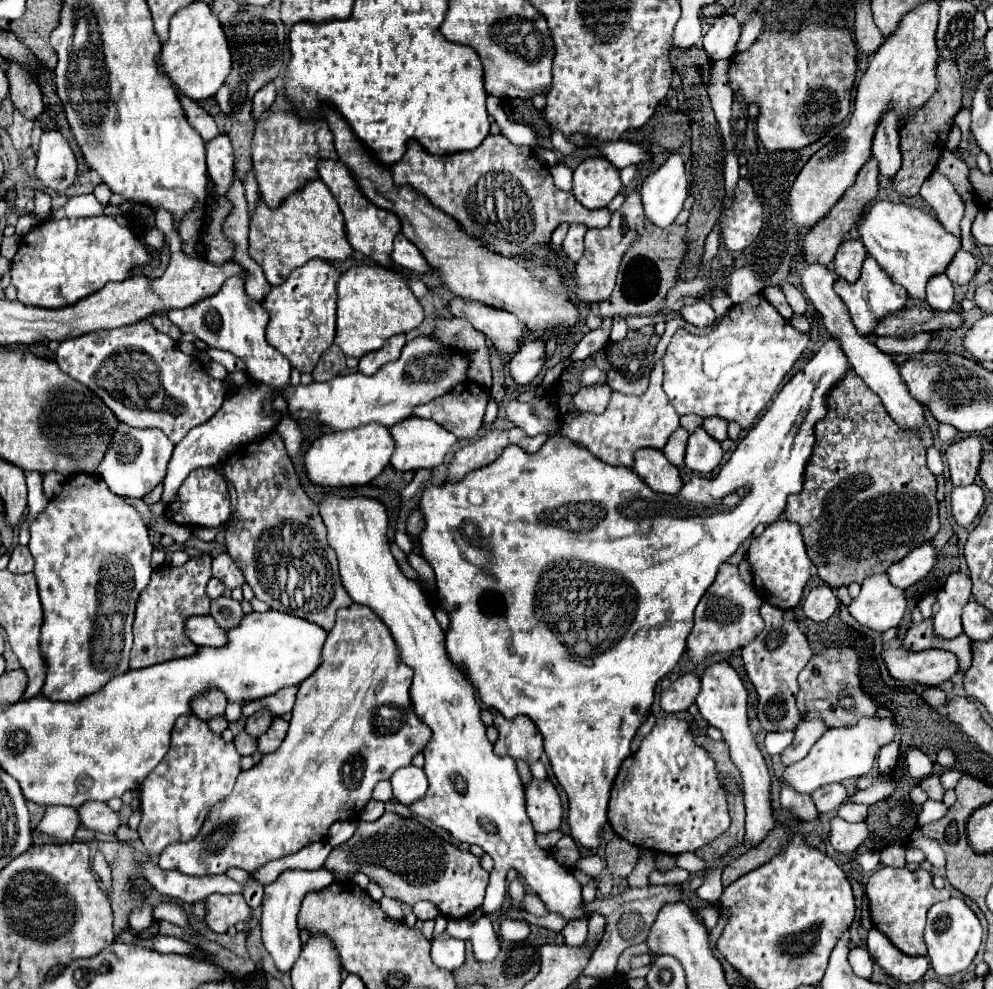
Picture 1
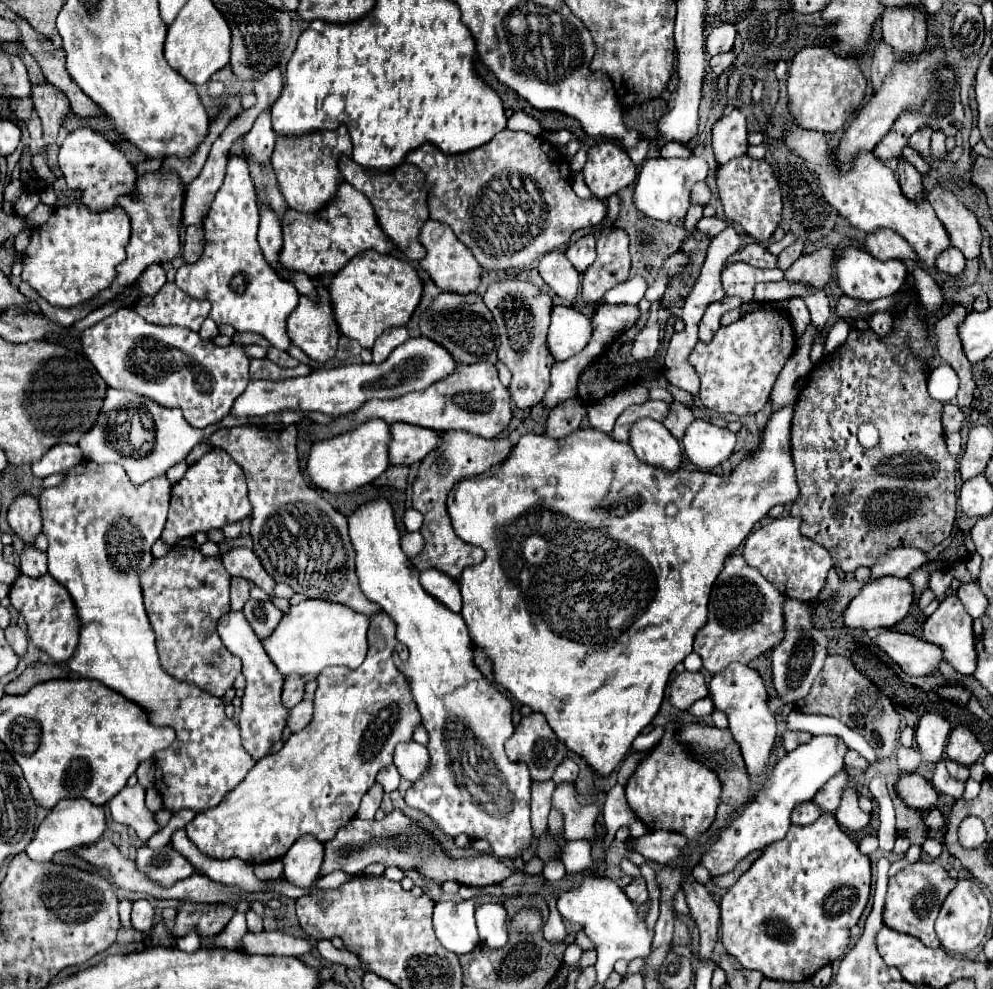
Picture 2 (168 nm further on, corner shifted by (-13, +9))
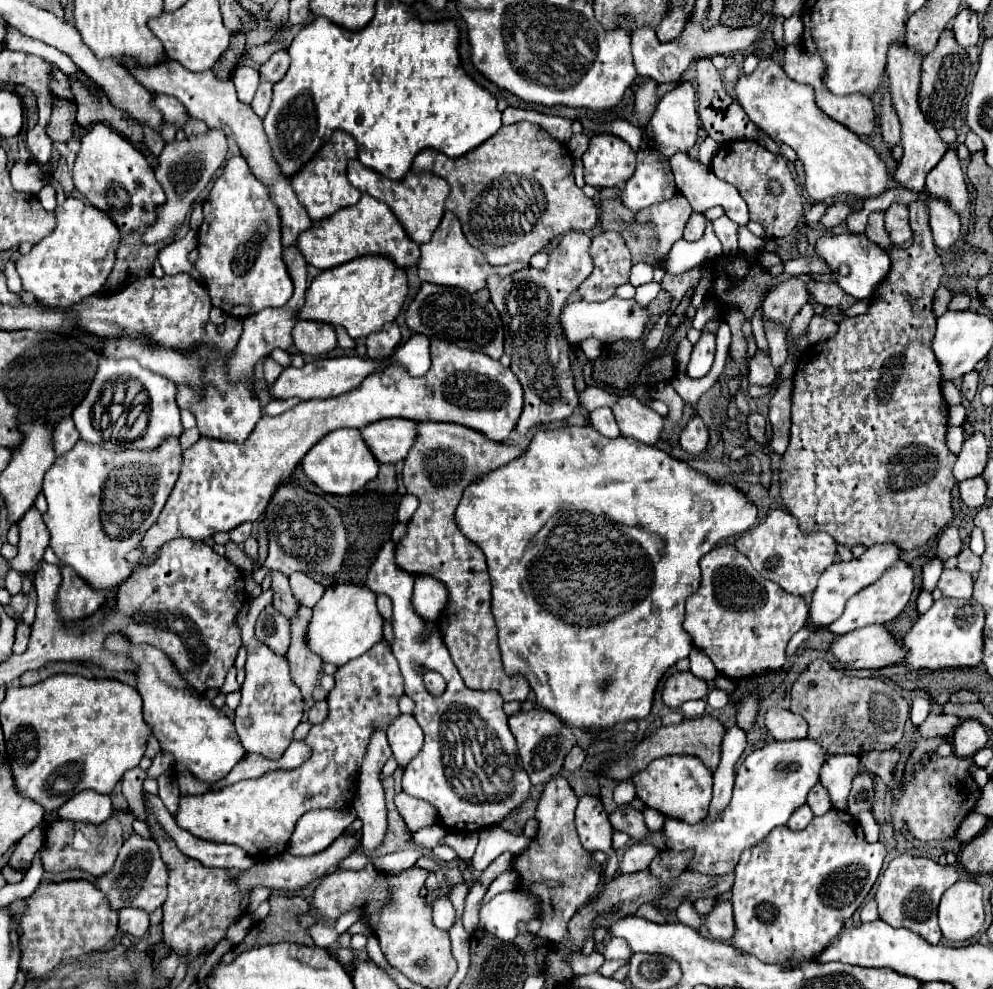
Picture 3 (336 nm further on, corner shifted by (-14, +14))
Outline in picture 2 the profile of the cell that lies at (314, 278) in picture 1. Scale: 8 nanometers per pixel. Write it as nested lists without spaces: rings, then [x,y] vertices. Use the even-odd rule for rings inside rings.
[[[313,279],[313,283],[315,283],[315,289],[317,289],[317,301],[309,299],[307,295],[299,297],[297,307],[287,317],[287,333],[289,333],[289,339],[293,341],[293,345],[297,345],[303,353],[307,353],[315,361],[325,363],[325,361],[335,357],[337,341],[339,341],[339,327],[337,327],[337,321],[335,321],[335,315],[333,315],[329,289],[319,279]]]

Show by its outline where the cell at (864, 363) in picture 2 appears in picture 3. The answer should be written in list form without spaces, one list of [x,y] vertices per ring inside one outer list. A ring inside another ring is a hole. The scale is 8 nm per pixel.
[[[912,202],[908,204],[910,208],[910,224],[914,230],[914,242],[910,248],[892,248],[890,250],[890,272],[880,282],[880,286],[874,290],[870,298],[870,306],[864,314],[844,318],[838,326],[838,332],[814,346],[808,346],[808,350],[800,356],[796,372],[794,372],[794,388],[792,388],[792,432],[790,432],[790,444],[786,452],[782,454],[780,460],[780,490],[782,490],[782,500],[786,508],[798,518],[800,530],[810,532],[810,530],[822,530],[830,534],[838,544],[844,544],[848,548],[856,544],[874,546],[874,544],[896,544],[900,550],[914,550],[922,544],[926,544],[930,538],[934,538],[938,532],[942,532],[950,522],[952,522],[952,506],[950,506],[950,494],[954,486],[954,476],[952,476],[952,466],[956,462],[956,456],[948,450],[944,438],[946,438],[946,414],[948,414],[948,404],[942,396],[940,388],[940,368],[936,362],[936,356],[932,354],[932,334],[936,330],[936,316],[932,312],[932,300],[934,292],[940,286],[940,278],[944,274],[940,254],[932,242],[930,226],[928,226],[928,210],[924,202]]]

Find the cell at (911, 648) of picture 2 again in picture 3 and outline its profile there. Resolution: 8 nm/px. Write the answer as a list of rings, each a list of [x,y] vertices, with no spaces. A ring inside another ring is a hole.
[[[884,626],[852,630],[830,644],[832,656],[848,670],[884,668],[902,662],[902,642],[892,638]]]

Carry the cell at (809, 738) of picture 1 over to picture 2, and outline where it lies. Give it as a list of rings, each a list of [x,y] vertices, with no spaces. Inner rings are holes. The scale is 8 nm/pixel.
[[[785,731],[783,733],[783,745],[787,751],[793,751],[795,747],[799,747],[807,741],[811,741],[811,733],[803,733],[803,731]]]

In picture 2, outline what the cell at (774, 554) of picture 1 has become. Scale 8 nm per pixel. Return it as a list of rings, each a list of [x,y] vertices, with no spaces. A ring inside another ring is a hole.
[[[791,515],[773,519],[771,523],[753,531],[743,545],[743,557],[749,565],[757,567],[771,585],[779,587],[777,591],[781,595],[799,599],[803,603],[813,601],[819,595],[827,579],[827,571],[833,567],[829,551],[823,545],[803,537],[799,533],[799,517]]]

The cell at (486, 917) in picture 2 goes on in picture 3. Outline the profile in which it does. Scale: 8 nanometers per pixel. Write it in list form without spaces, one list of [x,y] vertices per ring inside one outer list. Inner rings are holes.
[[[502,892],[480,908],[480,928],[496,934],[504,942],[512,942],[518,922],[528,922],[536,914],[538,904],[526,892]]]

